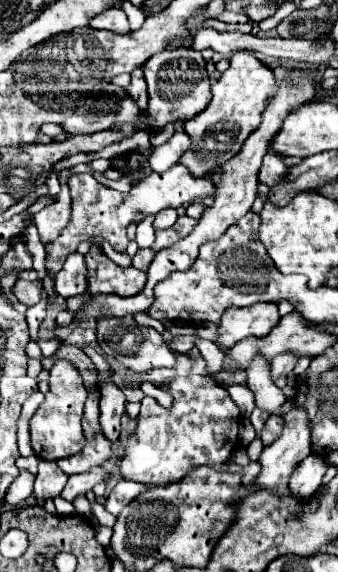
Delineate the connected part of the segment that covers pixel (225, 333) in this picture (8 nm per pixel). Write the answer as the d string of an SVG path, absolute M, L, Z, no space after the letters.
M255 303L251 307L229 307L219 325L219 347L233 347L249 335L267 335L279 321L275 303Z

